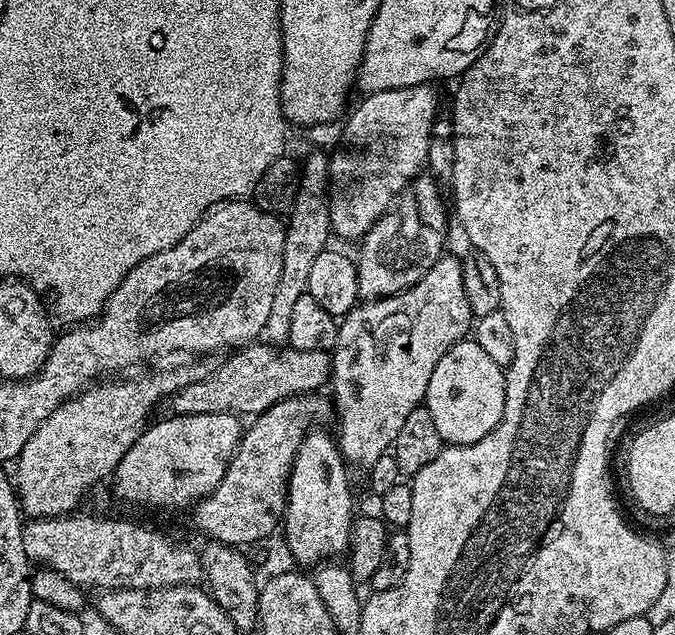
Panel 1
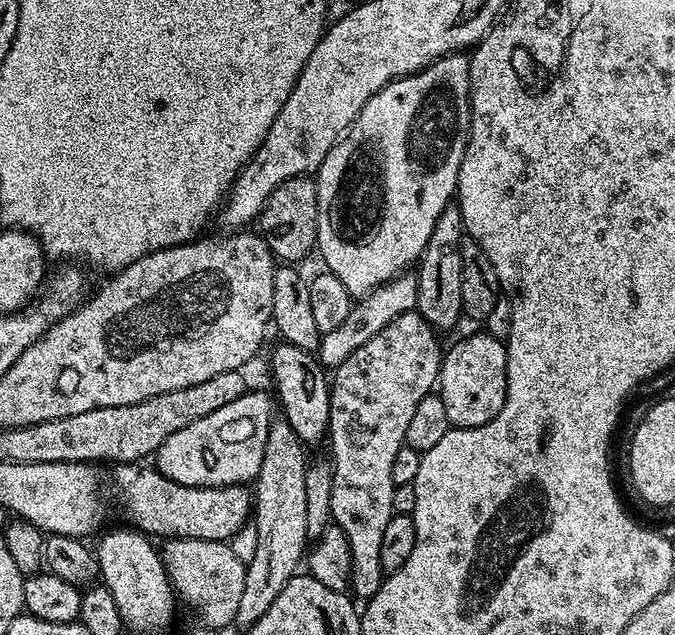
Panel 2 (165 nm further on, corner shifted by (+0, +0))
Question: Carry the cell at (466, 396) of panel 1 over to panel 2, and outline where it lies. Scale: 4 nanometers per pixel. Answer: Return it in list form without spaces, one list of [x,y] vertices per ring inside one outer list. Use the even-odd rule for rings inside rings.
[[[480,330],[473,336],[464,336],[452,349],[443,353],[440,361],[440,378],[438,395],[442,398],[442,406],[446,406],[446,418],[454,428],[477,428],[490,422],[502,410],[506,402],[506,366],[508,365],[508,350],[505,341],[488,335]]]

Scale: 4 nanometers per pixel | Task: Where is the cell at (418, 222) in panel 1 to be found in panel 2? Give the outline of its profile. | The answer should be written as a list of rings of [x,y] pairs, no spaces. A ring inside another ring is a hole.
[[[409,270],[401,275],[388,280],[382,286],[378,286],[369,296],[357,299],[352,305],[350,314],[346,314],[346,322],[338,326],[338,330],[330,330],[323,333],[320,337],[320,346],[318,349],[318,359],[325,369],[335,370],[358,346],[370,342],[378,330],[390,326],[394,318],[402,314],[413,311],[416,308],[416,299],[418,298],[418,286],[416,285],[417,273]]]

